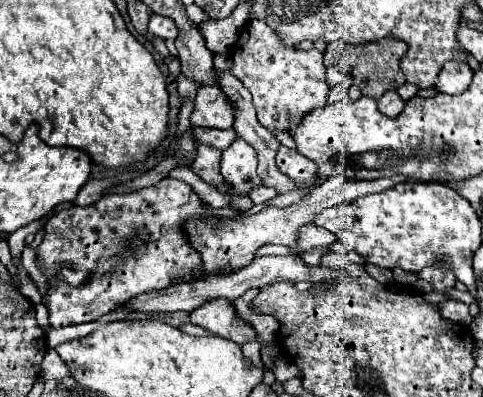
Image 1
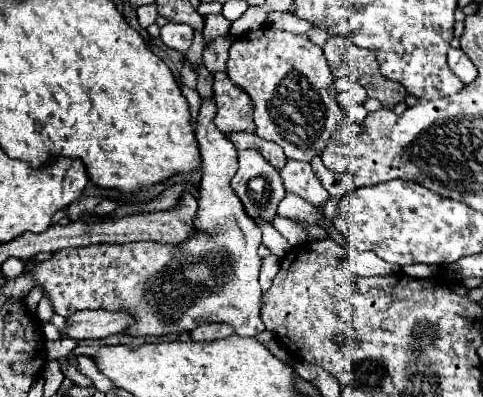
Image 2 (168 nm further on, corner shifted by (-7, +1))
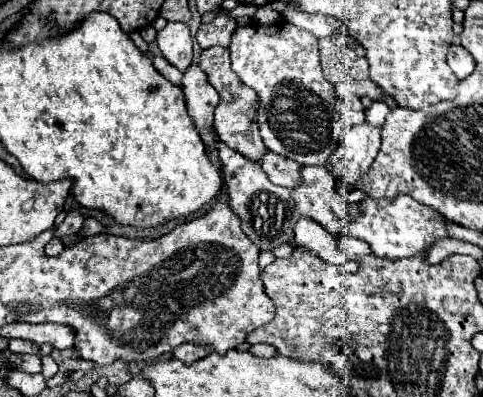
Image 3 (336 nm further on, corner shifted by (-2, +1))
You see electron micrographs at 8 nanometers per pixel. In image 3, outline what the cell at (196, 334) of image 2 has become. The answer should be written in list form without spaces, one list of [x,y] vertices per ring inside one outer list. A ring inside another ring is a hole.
[[[181,343],[179,347],[173,349],[173,357],[183,359],[183,363],[193,363],[197,359],[203,359],[209,355],[213,349],[211,345],[197,345],[197,343]]]

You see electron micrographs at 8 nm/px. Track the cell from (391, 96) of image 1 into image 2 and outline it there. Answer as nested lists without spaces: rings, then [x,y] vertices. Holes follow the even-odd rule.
[[[380,109],[380,111],[376,111],[376,113],[368,113],[368,117],[364,119],[364,127],[368,129],[368,131],[372,131],[372,129],[382,129],[382,131],[390,131],[392,127],[394,127],[394,123],[396,123],[396,119],[398,119],[398,115],[394,113],[394,111],[390,111],[390,109]]]

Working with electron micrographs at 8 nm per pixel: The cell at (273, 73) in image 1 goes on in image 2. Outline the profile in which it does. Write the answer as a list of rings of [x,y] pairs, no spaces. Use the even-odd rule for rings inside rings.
[[[260,27],[258,31],[240,35],[232,43],[226,67],[232,83],[242,87],[254,101],[254,123],[258,127],[256,135],[266,141],[278,143],[288,159],[312,161],[312,157],[322,155],[328,139],[334,135],[334,131],[340,129],[340,123],[346,123],[346,115],[336,101],[334,77],[330,73],[322,47],[312,43],[306,35],[296,35],[274,27]]]

